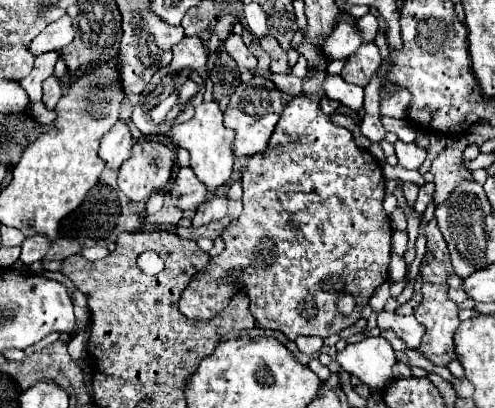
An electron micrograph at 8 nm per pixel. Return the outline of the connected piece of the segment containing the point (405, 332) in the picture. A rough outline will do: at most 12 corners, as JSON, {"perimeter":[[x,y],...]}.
{"perimeter":[[378,315],[380,329],[392,329],[408,349],[418,349],[424,329],[414,315]]}

